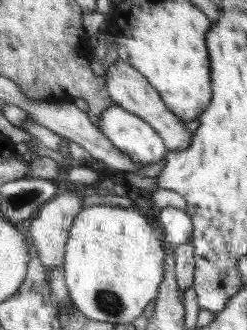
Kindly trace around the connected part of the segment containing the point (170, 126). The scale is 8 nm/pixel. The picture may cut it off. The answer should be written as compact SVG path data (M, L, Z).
M117 59L114 65L108 66L103 77L105 77L106 81L104 91L107 91L111 99L119 107L138 114L140 118L143 118L143 121L154 126L162 136L163 141L165 141L167 149L181 152L191 146L191 139L194 139L194 137L191 135L191 131L187 131L183 119L171 111L166 102L162 100L158 90L147 81L146 77L143 77L142 73L139 73L138 69L135 69L134 66L129 65L125 61Z

